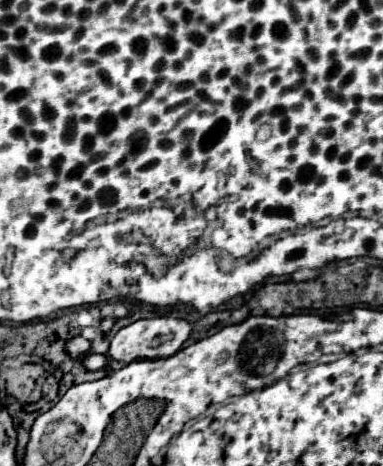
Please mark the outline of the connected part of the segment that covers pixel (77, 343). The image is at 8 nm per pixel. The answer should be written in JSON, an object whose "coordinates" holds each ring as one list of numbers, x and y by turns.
{"coordinates":[[78,335,78,337,72,337,72,339,66,341,64,351,66,351,72,359,82,359,82,357,86,357,86,355,90,353,90,347,92,347,92,343,90,343,88,339,84,339,82,335]]}

